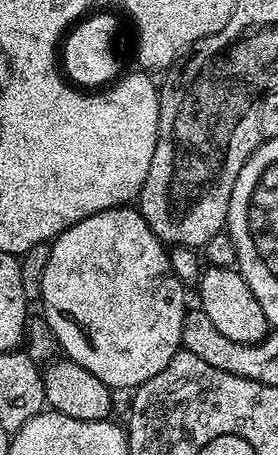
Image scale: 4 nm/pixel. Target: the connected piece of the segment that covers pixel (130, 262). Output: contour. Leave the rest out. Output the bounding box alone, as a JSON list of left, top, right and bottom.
[39,205,186,391]

